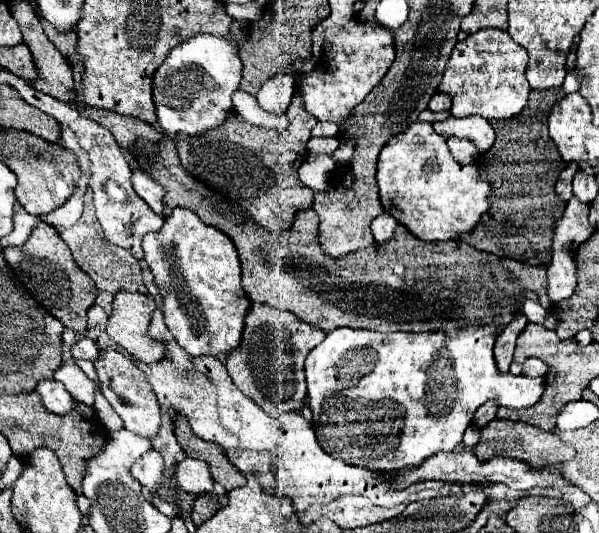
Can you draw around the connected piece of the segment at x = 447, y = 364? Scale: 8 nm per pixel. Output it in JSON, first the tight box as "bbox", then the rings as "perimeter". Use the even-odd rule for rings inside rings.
{"bbox":[306,327,544,473],"perimeter":[[[468,327],[458,331],[438,333],[376,333],[362,329],[336,329],[310,351],[306,359],[308,407],[314,415],[314,431],[322,449],[346,465],[394,473],[406,467],[420,467],[424,459],[440,451],[456,451],[462,445],[464,431],[470,427],[474,413],[488,399],[498,399],[500,405],[522,409],[538,403],[544,393],[544,377],[514,377],[512,373],[496,371],[492,347],[496,329]]]}

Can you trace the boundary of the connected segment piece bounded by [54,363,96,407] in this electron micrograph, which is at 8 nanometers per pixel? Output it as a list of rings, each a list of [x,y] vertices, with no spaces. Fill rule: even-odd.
[[[62,363],[56,369],[54,379],[60,381],[66,387],[66,391],[72,395],[74,401],[84,403],[88,407],[94,405],[94,389],[96,389],[96,383],[92,379],[88,379],[86,373],[76,363]]]

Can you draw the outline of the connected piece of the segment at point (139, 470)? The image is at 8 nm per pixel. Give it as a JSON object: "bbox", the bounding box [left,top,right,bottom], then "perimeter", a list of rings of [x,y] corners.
{"bbox":[130,451,164,495],"perimeter":[[[150,451],[146,455],[142,455],[130,469],[132,477],[142,485],[142,489],[148,495],[158,493],[160,483],[162,483],[162,471],[164,471],[164,459],[158,451]]]}

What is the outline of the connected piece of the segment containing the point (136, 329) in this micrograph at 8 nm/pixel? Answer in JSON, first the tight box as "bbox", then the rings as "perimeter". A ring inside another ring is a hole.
{"bbox":[106,291,162,363],"perimeter":[[[118,291],[118,295],[112,301],[112,313],[106,323],[106,333],[108,337],[126,349],[134,359],[142,363],[154,363],[162,359],[162,343],[154,343],[154,339],[148,337],[148,325],[150,325],[150,315],[156,309],[156,303],[150,295],[146,293],[126,293]]]}

